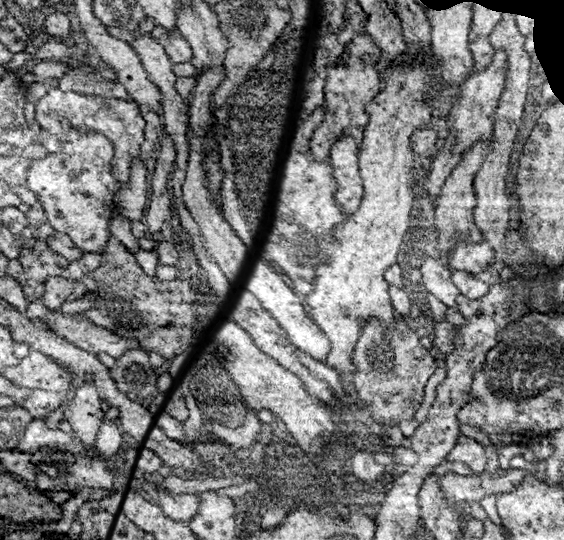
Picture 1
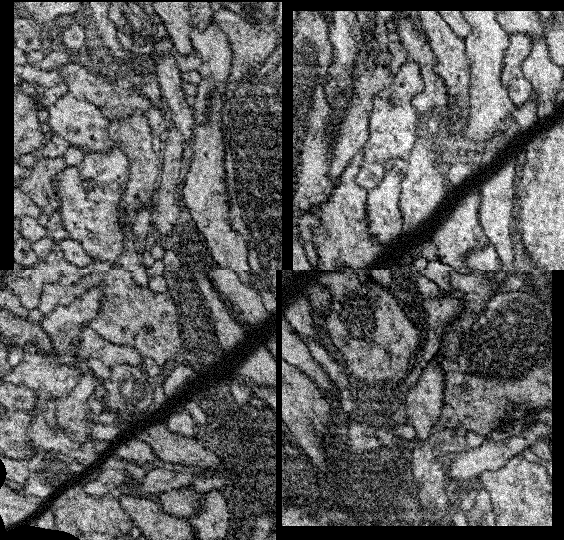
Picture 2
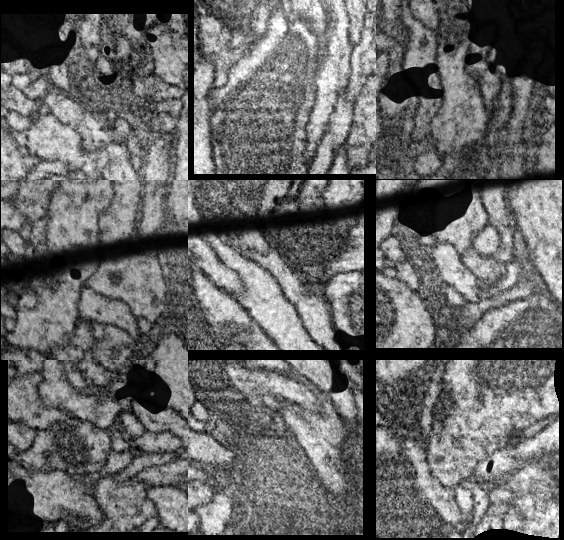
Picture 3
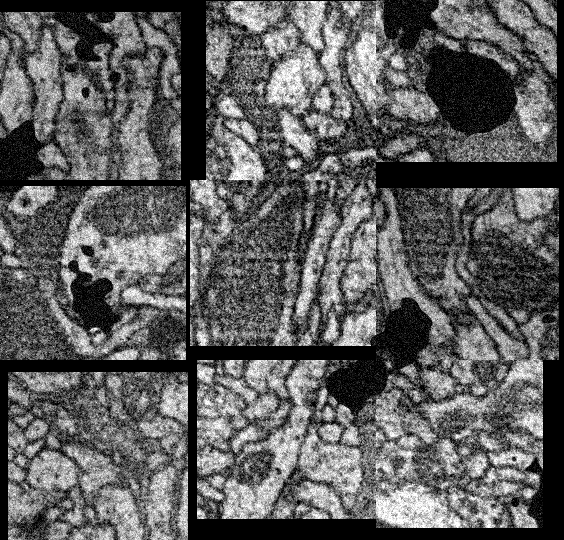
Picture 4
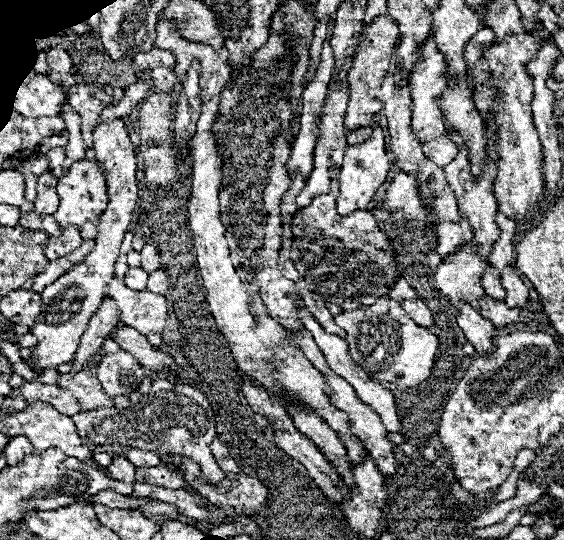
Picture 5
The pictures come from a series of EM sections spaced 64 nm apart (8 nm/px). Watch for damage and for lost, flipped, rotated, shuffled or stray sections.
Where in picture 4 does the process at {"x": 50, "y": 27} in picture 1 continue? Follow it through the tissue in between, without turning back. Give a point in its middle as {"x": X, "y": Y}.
{"x": 65, "y": 423}

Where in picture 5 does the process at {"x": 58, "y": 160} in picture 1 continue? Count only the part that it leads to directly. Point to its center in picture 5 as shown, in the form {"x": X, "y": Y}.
{"x": 83, "y": 196}

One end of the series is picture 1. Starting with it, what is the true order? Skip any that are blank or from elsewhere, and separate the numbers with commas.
1, 2, 3, 4, 5

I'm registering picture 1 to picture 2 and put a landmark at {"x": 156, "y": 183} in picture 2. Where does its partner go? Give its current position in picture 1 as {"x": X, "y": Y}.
{"x": 150, "y": 177}

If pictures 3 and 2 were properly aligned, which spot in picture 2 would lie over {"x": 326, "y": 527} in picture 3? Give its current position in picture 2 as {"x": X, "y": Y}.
{"x": 323, "y": 518}

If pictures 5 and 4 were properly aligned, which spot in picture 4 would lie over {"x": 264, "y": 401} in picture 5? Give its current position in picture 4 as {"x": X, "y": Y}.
{"x": 444, "y": 23}

